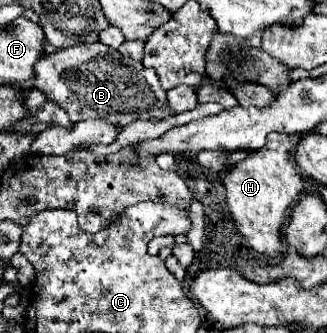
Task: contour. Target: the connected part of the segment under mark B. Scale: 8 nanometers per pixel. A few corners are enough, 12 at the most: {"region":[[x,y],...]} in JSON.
{"region":[[103,43],[43,55],[33,85],[73,123],[163,121],[153,69]]}

